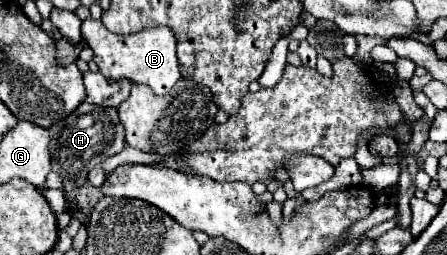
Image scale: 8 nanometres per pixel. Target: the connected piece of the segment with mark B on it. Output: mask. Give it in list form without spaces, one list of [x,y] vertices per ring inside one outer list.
[[[86,19],[82,21],[82,35],[94,51],[94,61],[98,63],[100,73],[108,79],[128,79],[132,83],[148,85],[156,95],[166,95],[182,77],[176,61],[176,37],[168,27],[144,29],[132,35],[114,35],[102,21]]]

